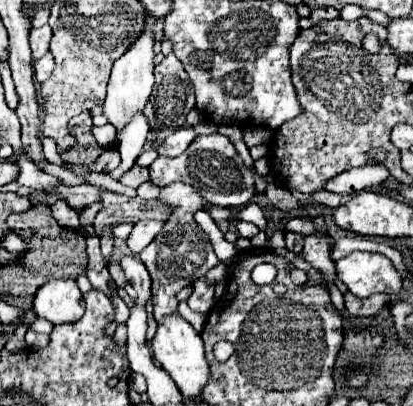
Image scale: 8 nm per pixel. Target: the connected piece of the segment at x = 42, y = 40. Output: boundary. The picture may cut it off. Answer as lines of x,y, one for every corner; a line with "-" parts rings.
43,25
39,29
31,29
29,43
31,43
31,63
33,65
49,51
49,41
51,41
51,27
49,25

